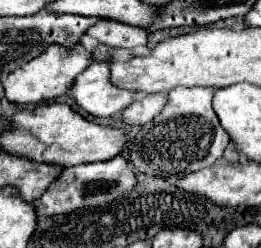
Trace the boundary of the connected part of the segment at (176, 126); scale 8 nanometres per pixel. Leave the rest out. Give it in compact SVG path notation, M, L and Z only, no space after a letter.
M174 88L166 92L166 106L144 124L126 144L126 160L134 172L156 178L184 178L196 170L212 166L228 146L228 134L220 130L212 110L214 88Z

